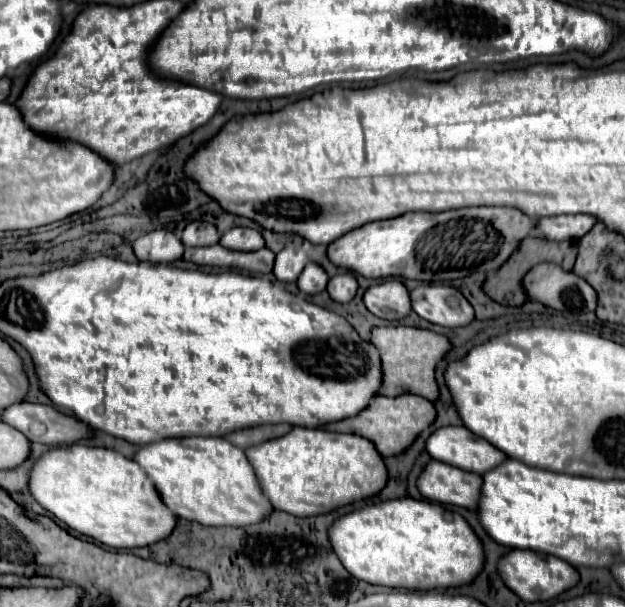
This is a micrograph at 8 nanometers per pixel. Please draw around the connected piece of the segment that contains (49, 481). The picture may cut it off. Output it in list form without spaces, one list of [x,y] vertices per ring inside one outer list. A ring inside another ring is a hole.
[[[82,443],[56,445],[36,459],[28,471],[28,489],[36,503],[70,529],[114,549],[134,549],[156,543],[172,533],[174,513],[160,501],[146,473],[124,455]]]

